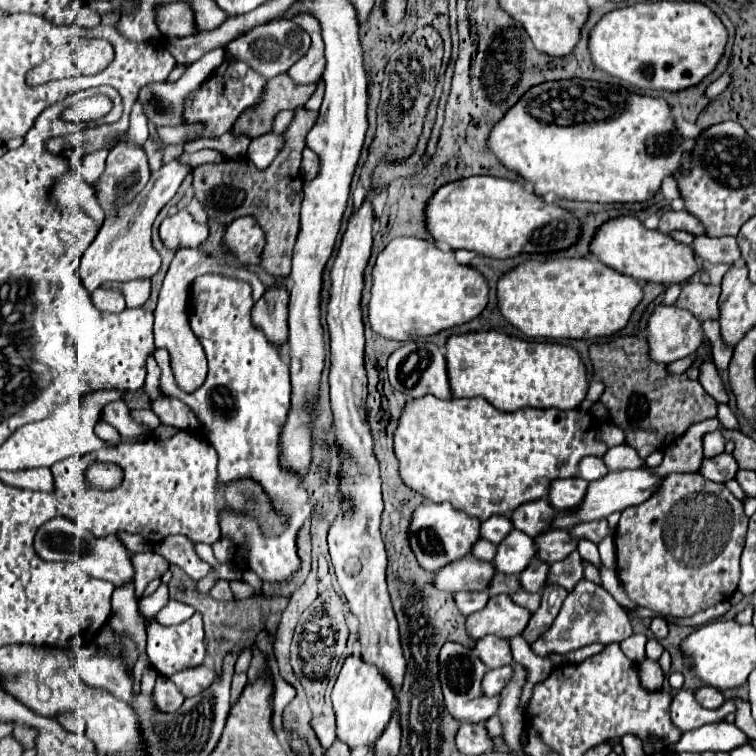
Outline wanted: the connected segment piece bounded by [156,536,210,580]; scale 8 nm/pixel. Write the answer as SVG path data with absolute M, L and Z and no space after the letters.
M170 536L156 548L156 552L162 554L170 564L180 566L192 580L200 580L210 572L210 566L198 558L194 542L184 536Z

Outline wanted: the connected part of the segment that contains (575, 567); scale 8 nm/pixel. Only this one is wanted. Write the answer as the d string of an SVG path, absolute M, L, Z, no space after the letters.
M572 552L566 560L554 562L554 564L550 566L548 582L556 582L556 584L560 584L564 590L572 592L572 588L574 588L582 578L584 578L582 560L580 560L578 552Z

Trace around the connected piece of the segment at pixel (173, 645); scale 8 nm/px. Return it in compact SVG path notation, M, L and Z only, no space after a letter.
M198 612L190 620L176 626L160 626L156 620L152 620L152 626L148 630L148 658L160 676L170 678L180 670L194 668L202 664L204 656L206 656L204 628L202 628L202 616Z

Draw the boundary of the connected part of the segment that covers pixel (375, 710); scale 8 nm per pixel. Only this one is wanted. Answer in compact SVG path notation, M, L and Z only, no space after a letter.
M352 654L344 660L342 670L336 678L336 684L332 688L332 704L336 712L338 740L346 742L350 748L356 748L360 744L372 744L384 732L394 712L396 694L392 690L392 684L384 680L384 674L380 670L364 662L358 654Z

